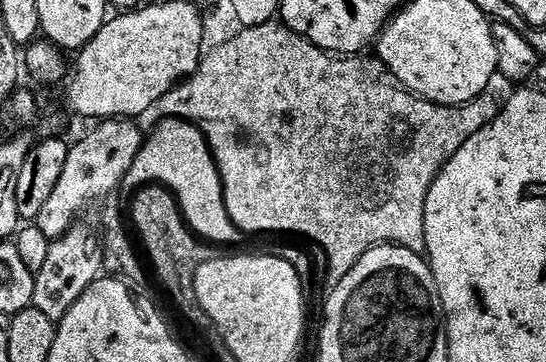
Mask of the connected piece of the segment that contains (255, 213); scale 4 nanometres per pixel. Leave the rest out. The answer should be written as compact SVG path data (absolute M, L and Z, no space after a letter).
M271 23L268 25L251 25L249 27L242 27L237 30L239 33L235 37L227 39L223 45L218 45L214 50L207 52L202 60L198 63L198 69L195 73L191 73L185 81L177 84L174 88L164 94L158 100L156 106L157 112L162 112L163 118L177 117L180 121L187 121L190 125L195 125L199 131L204 135L204 139L210 148L210 154L214 157L214 161L218 165L218 173L222 177L222 194L226 200L226 210L231 219L234 220L235 225L243 234L246 233L299 233L302 237L311 237L320 248L326 249L326 261L330 264L330 282L331 286L338 285L340 279L344 279L344 275L348 275L348 271L352 271L352 267L356 267L356 263L369 250L374 249L378 245L403 245L408 251L413 253L425 254L426 252L426 236L424 235L424 207L426 206L426 196L432 187L434 180L438 178L439 171L442 170L448 163L448 159L452 159L452 155L456 155L456 151L460 151L460 147L464 147L464 143L468 143L468 139L472 139L472 135L476 135L476 131L480 131L484 127L488 127L488 123L492 123L492 119L498 117L500 108L500 101L493 97L493 92L487 91L481 93L476 99L472 99L463 105L437 105L435 101L423 101L420 97L415 97L408 89L403 89L401 85L395 83L388 76L381 61L375 59L373 56L358 56L358 55L335 55L326 52L325 49L317 49L316 46L310 42L307 37L300 33L293 33L288 26L281 23Z

